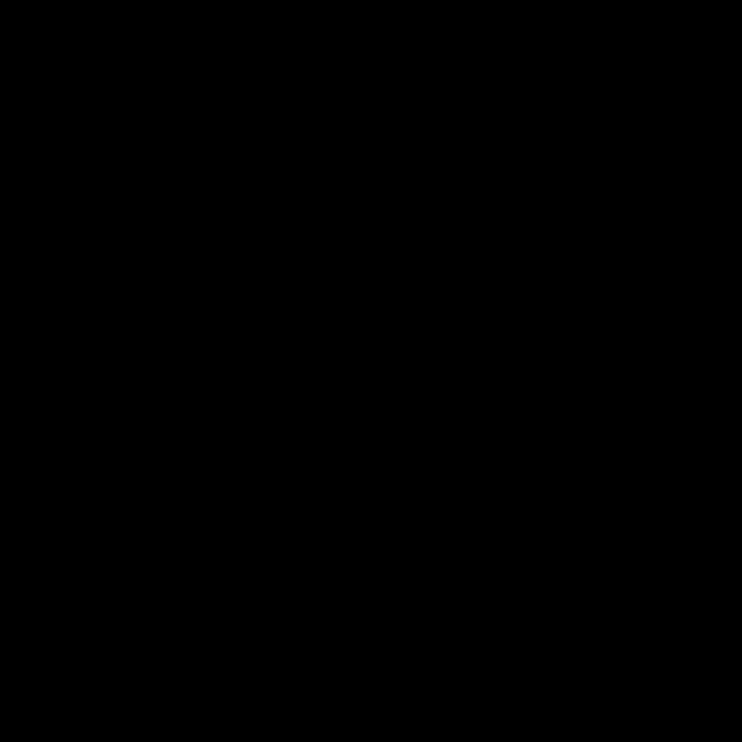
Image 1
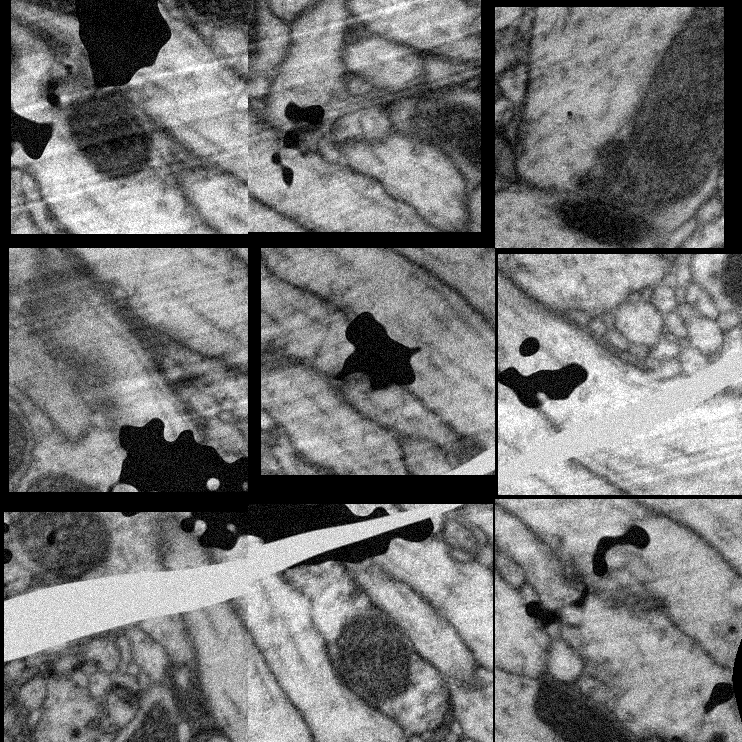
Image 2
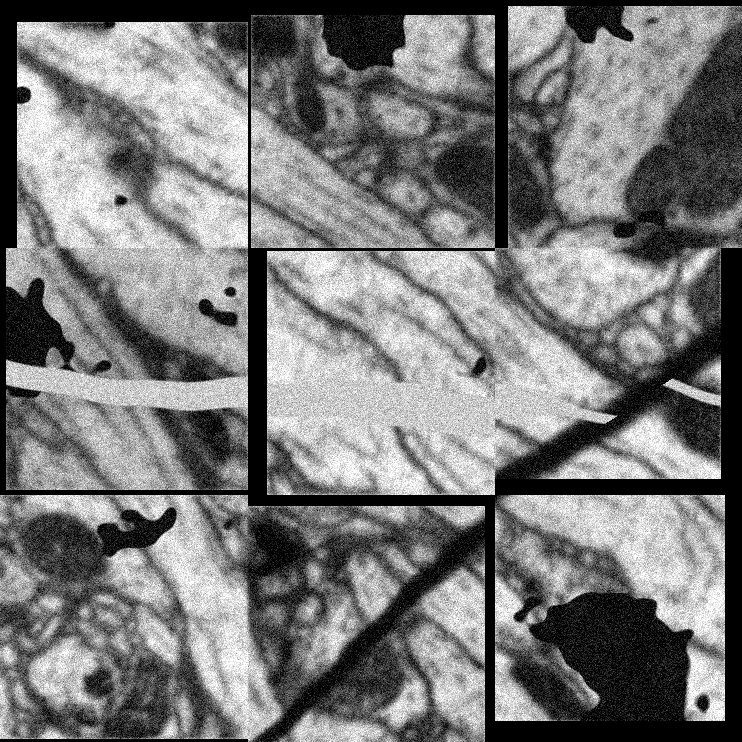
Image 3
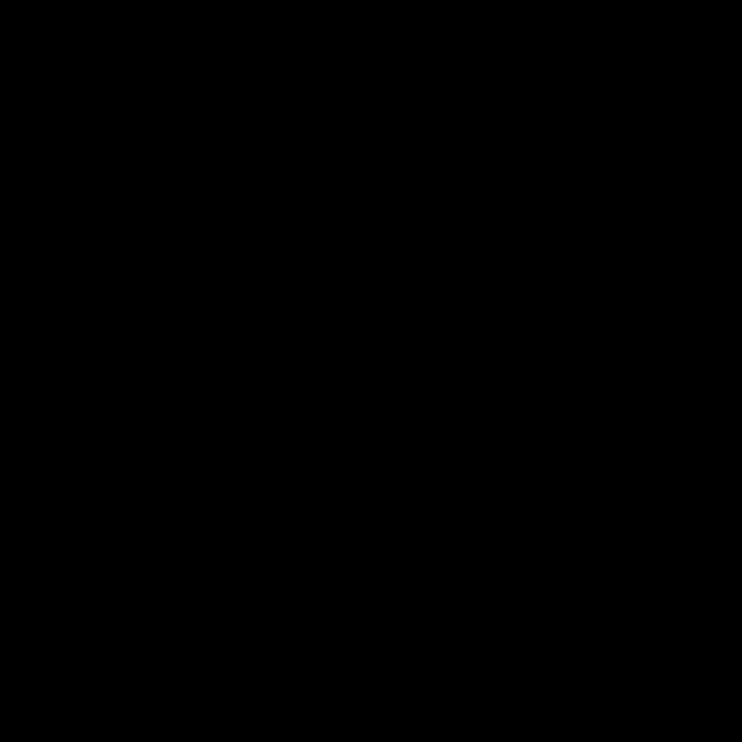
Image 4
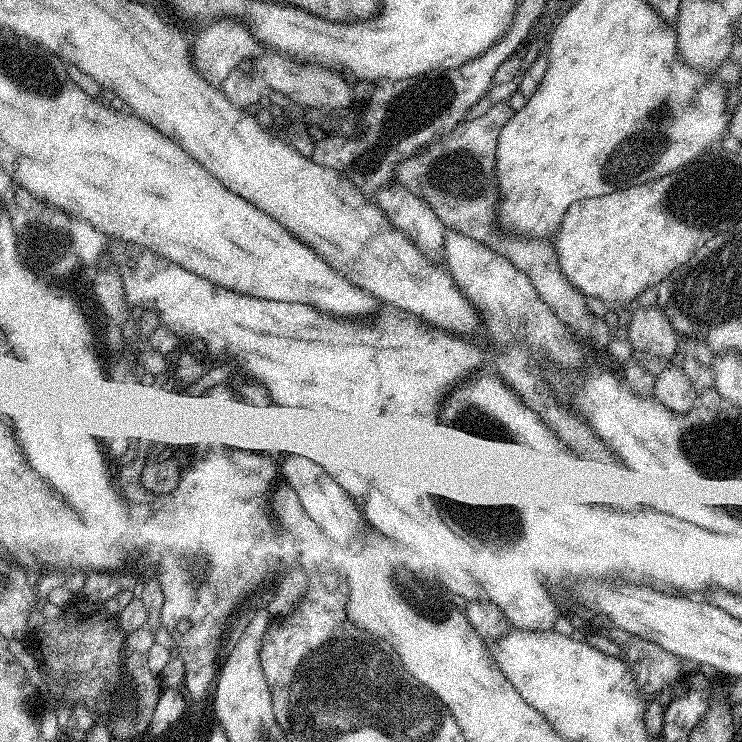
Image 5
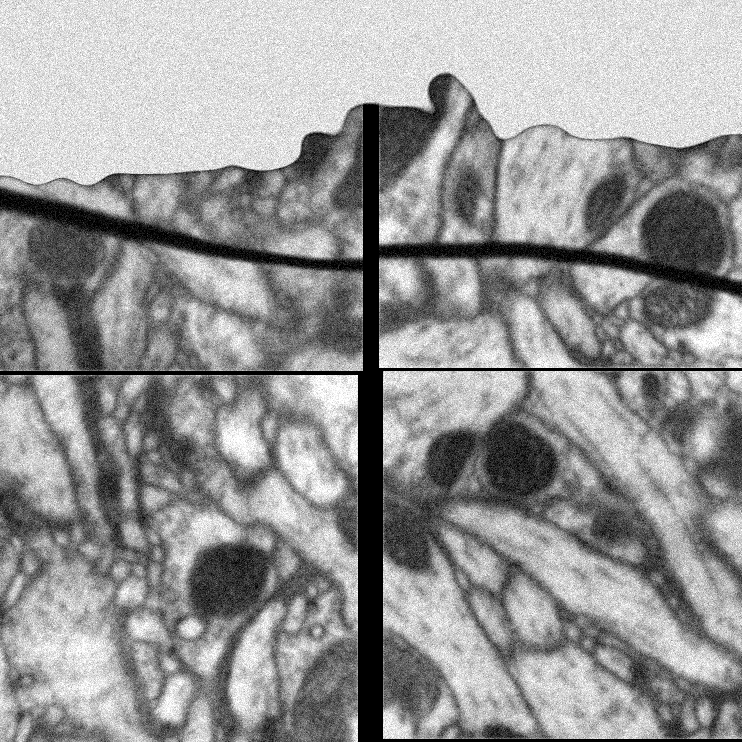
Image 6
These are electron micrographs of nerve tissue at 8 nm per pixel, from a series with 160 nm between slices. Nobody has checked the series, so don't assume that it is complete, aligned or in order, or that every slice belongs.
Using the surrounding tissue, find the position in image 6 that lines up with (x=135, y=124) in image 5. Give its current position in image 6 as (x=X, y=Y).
(x=132, y=188)

